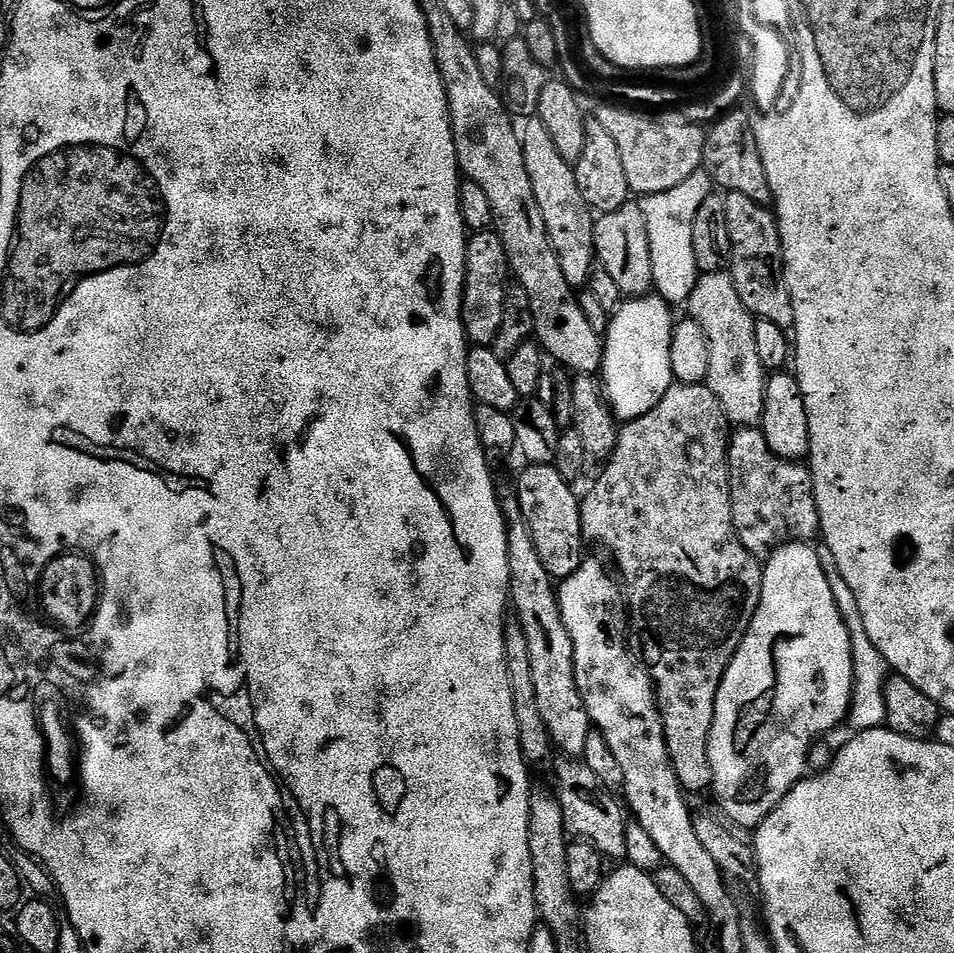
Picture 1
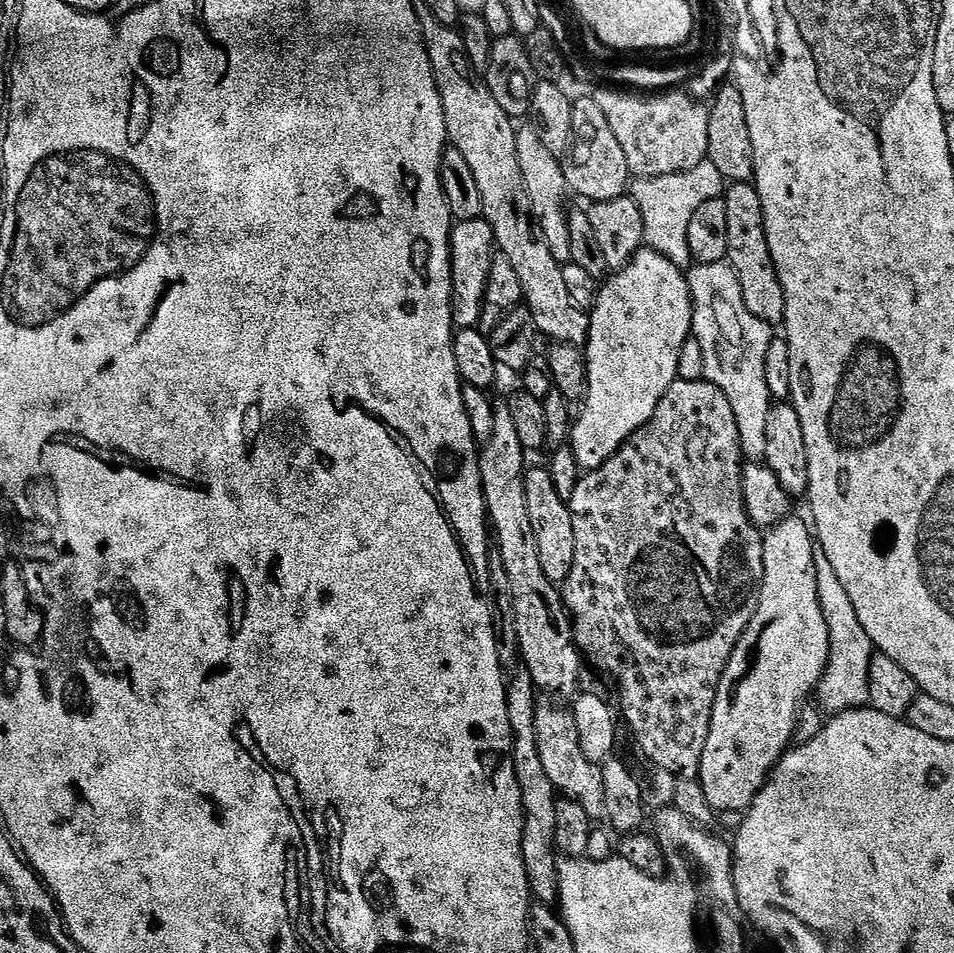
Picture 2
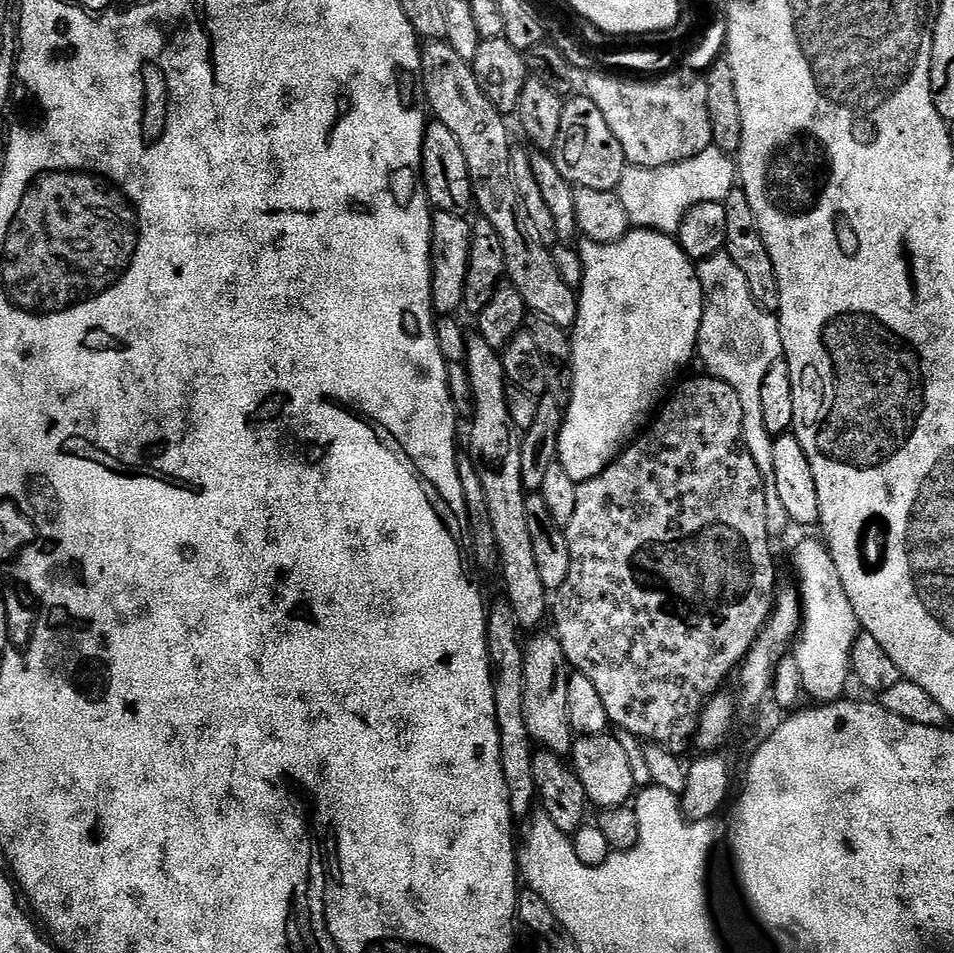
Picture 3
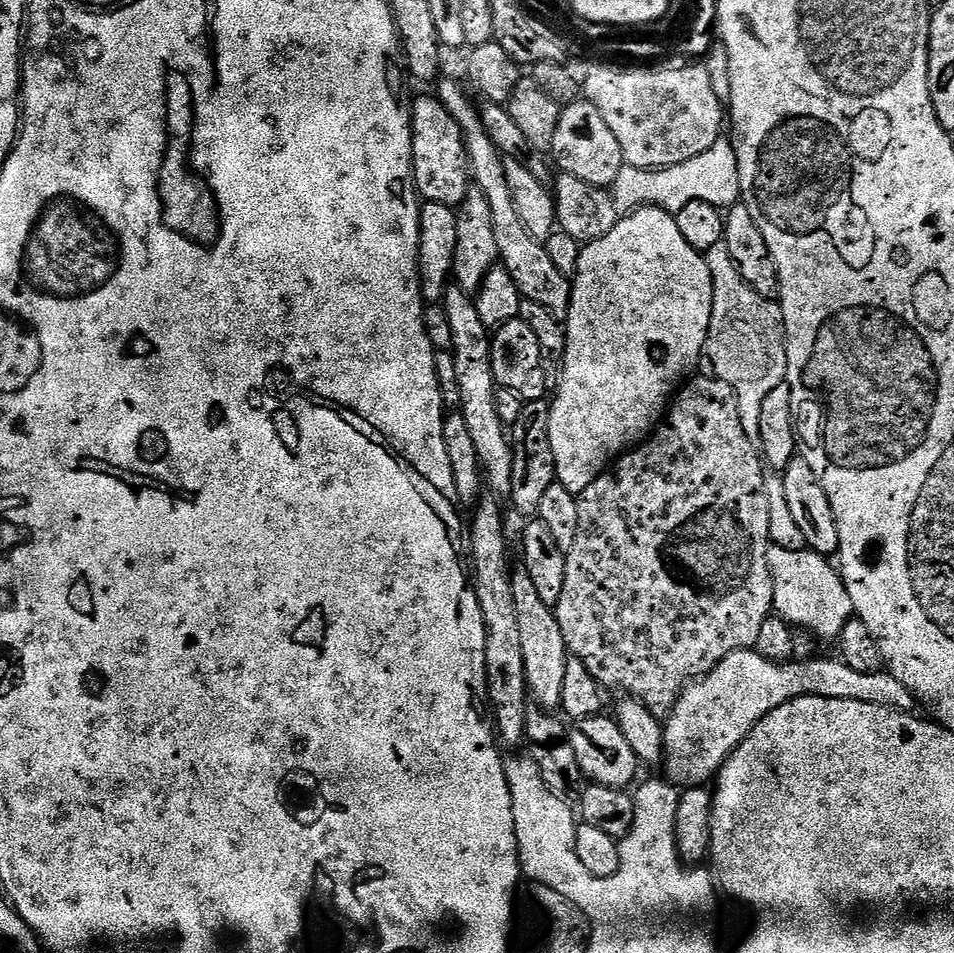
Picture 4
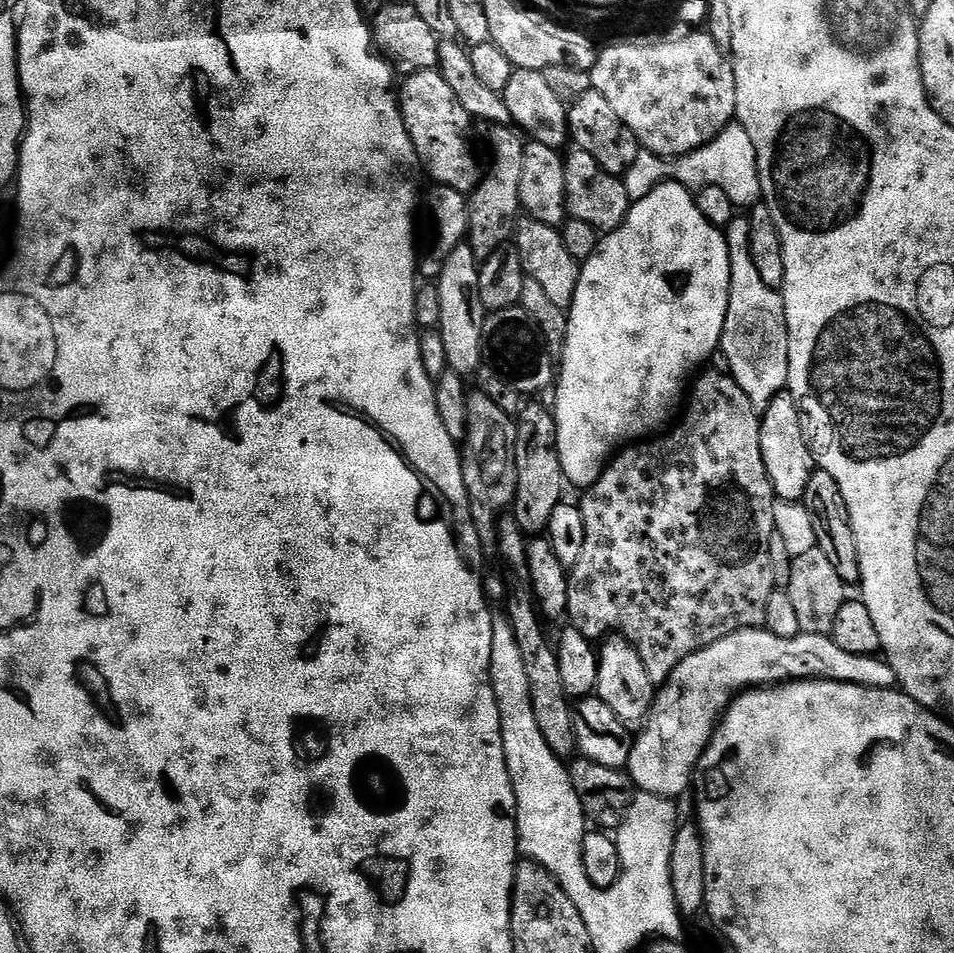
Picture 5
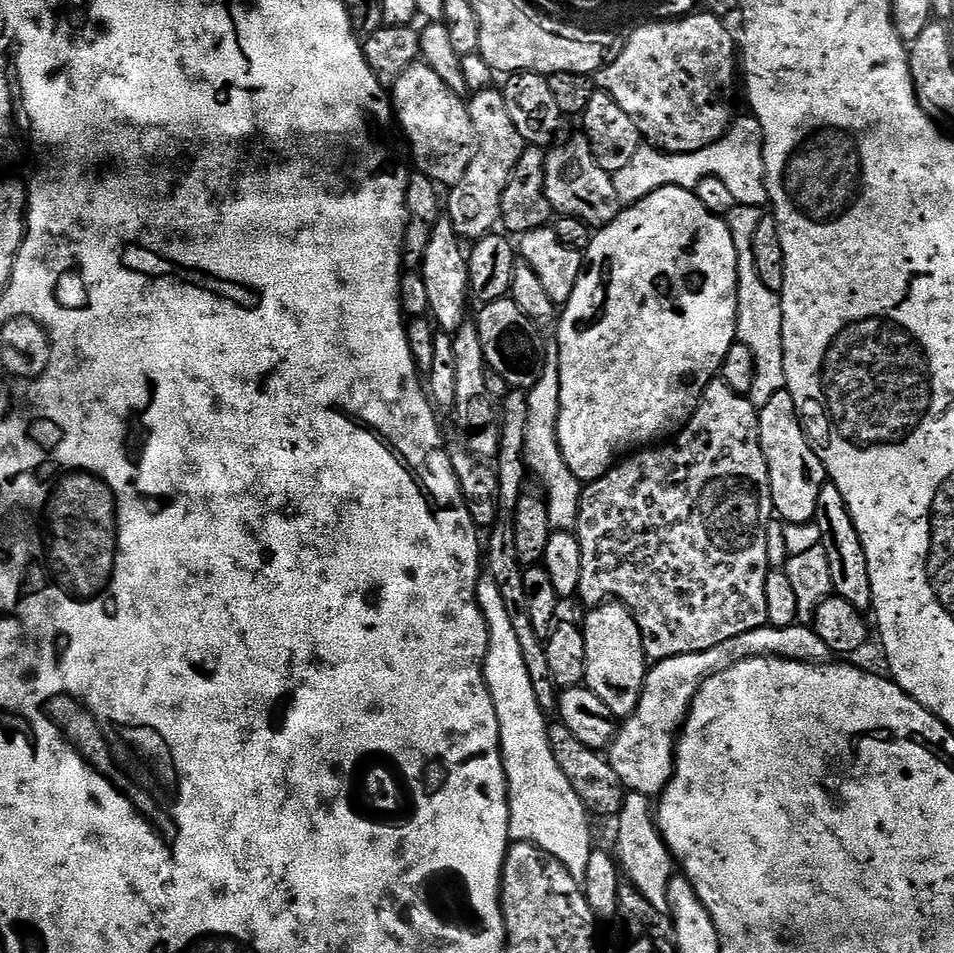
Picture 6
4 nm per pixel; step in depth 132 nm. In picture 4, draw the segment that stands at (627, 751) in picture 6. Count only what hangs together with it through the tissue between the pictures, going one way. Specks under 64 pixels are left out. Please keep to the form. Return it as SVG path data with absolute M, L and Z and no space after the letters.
M739 648L730 653L718 666L714 666L705 674L685 684L684 691L676 698L676 705L664 725L664 755L662 768L668 771L667 779L676 786L704 786L708 779L715 777L728 756L754 730L756 723L766 714L770 714L778 706L793 700L795 696L826 696L842 698L843 700L858 700L867 704L886 706L887 708L911 709L914 698L898 678L894 678L887 670L878 672L863 672L854 670L846 661L833 658L827 660L824 656L816 656L813 660L793 658L787 662L771 660L752 648Z

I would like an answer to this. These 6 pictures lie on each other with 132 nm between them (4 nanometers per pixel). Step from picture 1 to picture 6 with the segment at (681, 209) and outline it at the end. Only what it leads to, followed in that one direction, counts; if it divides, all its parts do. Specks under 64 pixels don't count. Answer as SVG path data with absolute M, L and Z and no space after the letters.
M755 118L748 120L737 119L729 127L726 135L714 141L697 152L662 152L659 148L642 146L613 175L614 194L622 206L637 204L654 190L666 186L678 186L694 190L702 178L713 176L722 178L734 194L737 204L745 204L751 208L760 208L768 204L768 191L766 190L766 166L764 165L764 137L760 134L760 121Z

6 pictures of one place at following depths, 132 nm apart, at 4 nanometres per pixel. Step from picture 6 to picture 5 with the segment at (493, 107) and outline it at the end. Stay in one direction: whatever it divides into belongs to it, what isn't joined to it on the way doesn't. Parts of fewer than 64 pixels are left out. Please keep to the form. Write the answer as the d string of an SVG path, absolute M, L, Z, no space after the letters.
M494 124L487 129L488 144L492 147L492 165L487 165L476 191L468 196L468 235L466 243L472 248L477 261L484 261L494 250L513 239L514 229L521 215L518 186L522 182L522 158L525 137L515 127Z

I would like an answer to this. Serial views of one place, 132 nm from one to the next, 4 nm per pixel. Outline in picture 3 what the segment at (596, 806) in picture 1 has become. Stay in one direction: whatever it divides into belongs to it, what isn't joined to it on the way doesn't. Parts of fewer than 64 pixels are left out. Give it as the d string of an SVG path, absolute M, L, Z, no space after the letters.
M555 635L536 636L527 641L524 650L526 674L526 726L541 749L568 754L574 743L570 722L570 678L572 672L566 654Z

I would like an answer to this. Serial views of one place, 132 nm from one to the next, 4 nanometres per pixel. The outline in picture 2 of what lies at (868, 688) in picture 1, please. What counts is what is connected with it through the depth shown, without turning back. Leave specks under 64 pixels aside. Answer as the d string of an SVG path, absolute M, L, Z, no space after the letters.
M817 547L814 566L818 578L818 602L822 606L822 618L826 618L826 630L830 634L828 665L816 688L814 700L825 717L831 718L855 712L857 708L863 708L868 704L870 658L874 654L874 649L870 634L866 634L862 622L858 622L858 614L854 610L854 602L850 602L850 594L846 594L846 586L842 586L838 574L834 574L830 558L826 558L826 550Z

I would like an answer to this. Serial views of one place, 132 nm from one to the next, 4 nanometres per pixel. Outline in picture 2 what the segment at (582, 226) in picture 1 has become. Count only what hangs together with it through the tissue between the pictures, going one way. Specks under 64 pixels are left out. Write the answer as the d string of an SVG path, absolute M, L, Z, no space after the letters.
M531 126L521 127L516 133L516 141L518 142L518 167L522 169L522 182L526 182L527 211L534 221L539 239L563 266L570 261L570 226L568 225L570 189L566 182L561 157L550 154L550 150L546 150L542 138L538 138L535 128Z

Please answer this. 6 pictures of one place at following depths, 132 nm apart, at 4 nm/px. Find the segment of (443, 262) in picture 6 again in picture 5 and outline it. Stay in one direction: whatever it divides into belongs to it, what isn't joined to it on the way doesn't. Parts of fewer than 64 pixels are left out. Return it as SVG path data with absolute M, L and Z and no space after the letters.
M468 243L452 249L440 268L440 275L435 281L438 299L442 305L442 318L438 331L442 334L442 342L446 346L448 367L459 376L475 377L484 364L482 354L482 326L486 309L478 294L478 274L480 264Z

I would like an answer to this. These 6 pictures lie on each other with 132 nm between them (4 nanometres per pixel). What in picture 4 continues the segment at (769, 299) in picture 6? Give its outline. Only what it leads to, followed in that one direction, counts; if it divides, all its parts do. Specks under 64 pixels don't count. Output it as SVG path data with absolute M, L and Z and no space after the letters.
M722 242L718 246L710 246L706 259L714 286L706 360L712 363L711 371L716 379L726 382L735 390L742 430L746 430L749 438L756 442L760 439L762 402L766 402L766 394L788 379L784 311L776 300L762 298L758 290L748 285L746 278L738 272L730 250Z

